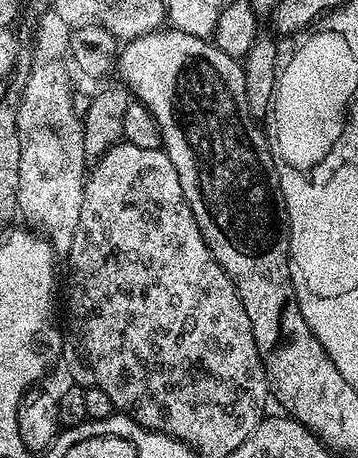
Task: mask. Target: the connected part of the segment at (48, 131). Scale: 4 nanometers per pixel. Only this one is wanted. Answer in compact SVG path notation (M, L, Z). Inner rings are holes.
M52 61L46 66L33 66L31 68L32 74L29 75L24 85L24 95L20 95L18 104L20 110L18 111L18 135L22 139L22 152L20 156L20 191L18 191L18 210L22 217L26 217L30 222L29 224L35 225L38 223L37 228L45 235L45 238L52 244L53 250L60 255L66 255L73 245L74 232L78 227L78 218L81 215L82 209L82 195L84 194L84 183L88 173L88 158L84 151L84 126L82 124L81 114L76 113L76 105L72 102L72 85L68 82L68 73L64 70L64 61Z

